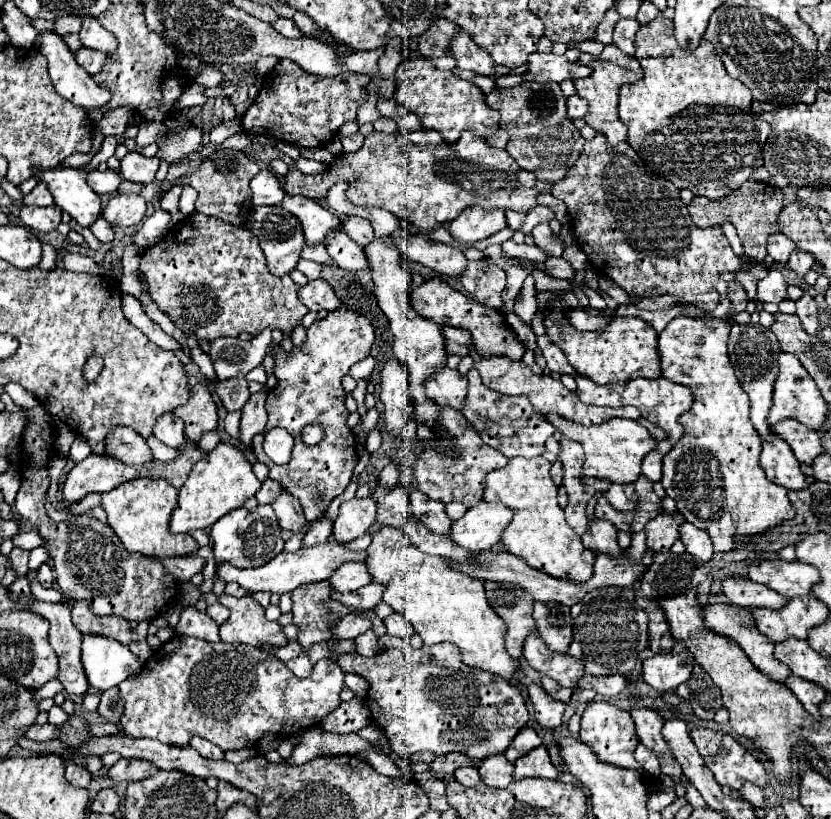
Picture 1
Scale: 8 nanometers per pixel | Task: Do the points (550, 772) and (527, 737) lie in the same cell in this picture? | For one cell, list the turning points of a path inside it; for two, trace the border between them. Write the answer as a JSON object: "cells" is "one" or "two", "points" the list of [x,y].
{"cells":"two","points":[[514,763],[519,757],[527,755],[527,753],[543,744]]}

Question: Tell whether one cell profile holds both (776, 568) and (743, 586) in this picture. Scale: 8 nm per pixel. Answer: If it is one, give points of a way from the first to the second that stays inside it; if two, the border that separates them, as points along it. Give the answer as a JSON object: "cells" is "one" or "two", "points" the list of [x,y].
{"cells":"two","points":[[749,577],[751,581],[766,585],[769,589],[780,593],[780,596],[786,597],[788,600]]}

